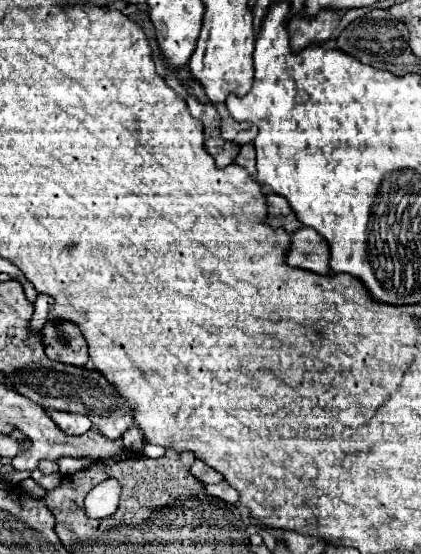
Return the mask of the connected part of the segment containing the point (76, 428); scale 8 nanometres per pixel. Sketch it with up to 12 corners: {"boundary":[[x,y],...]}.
{"boundary":[[46,413],[68,435],[82,435],[92,427],[84,415]]}

